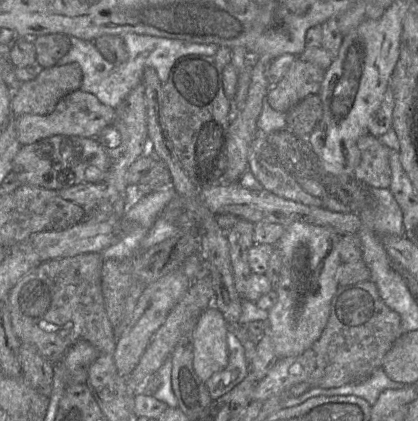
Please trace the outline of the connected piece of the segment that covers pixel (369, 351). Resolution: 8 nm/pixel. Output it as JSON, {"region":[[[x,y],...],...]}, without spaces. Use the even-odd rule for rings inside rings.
{"region":[[[374,282],[339,286],[331,301],[330,315],[321,336],[303,353],[278,359],[266,376],[258,381],[252,400],[265,402],[291,386],[306,382],[312,388],[333,388],[367,379],[382,367],[385,354],[402,334],[401,319],[381,299]]]}

